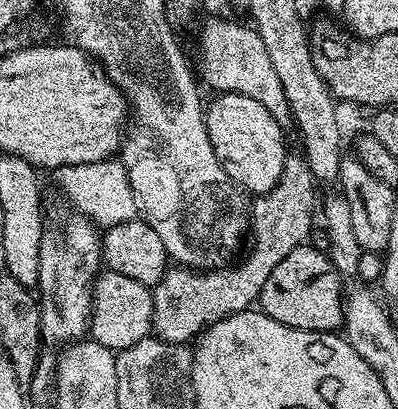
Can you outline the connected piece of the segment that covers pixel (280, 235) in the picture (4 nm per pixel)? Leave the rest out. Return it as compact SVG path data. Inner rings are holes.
M298 152L287 153L284 168L280 172L280 180L276 180L276 184L269 192L253 199L252 234L254 230L254 243L251 244L250 251L243 256L242 262L236 263L235 266L223 265L221 268L211 268L201 272L193 268L175 265L173 268L167 269L159 282L154 283L152 287L154 311L150 321L153 333L165 342L184 344L189 340L197 339L198 335L212 323L241 310L251 309L257 303L258 294L264 288L264 280L268 280L272 268L276 268L276 264L280 264L280 260L284 260L284 256L288 256L288 252L303 245L309 239L306 237L309 236L314 222L316 226L314 189L316 189L316 183L305 157Z

